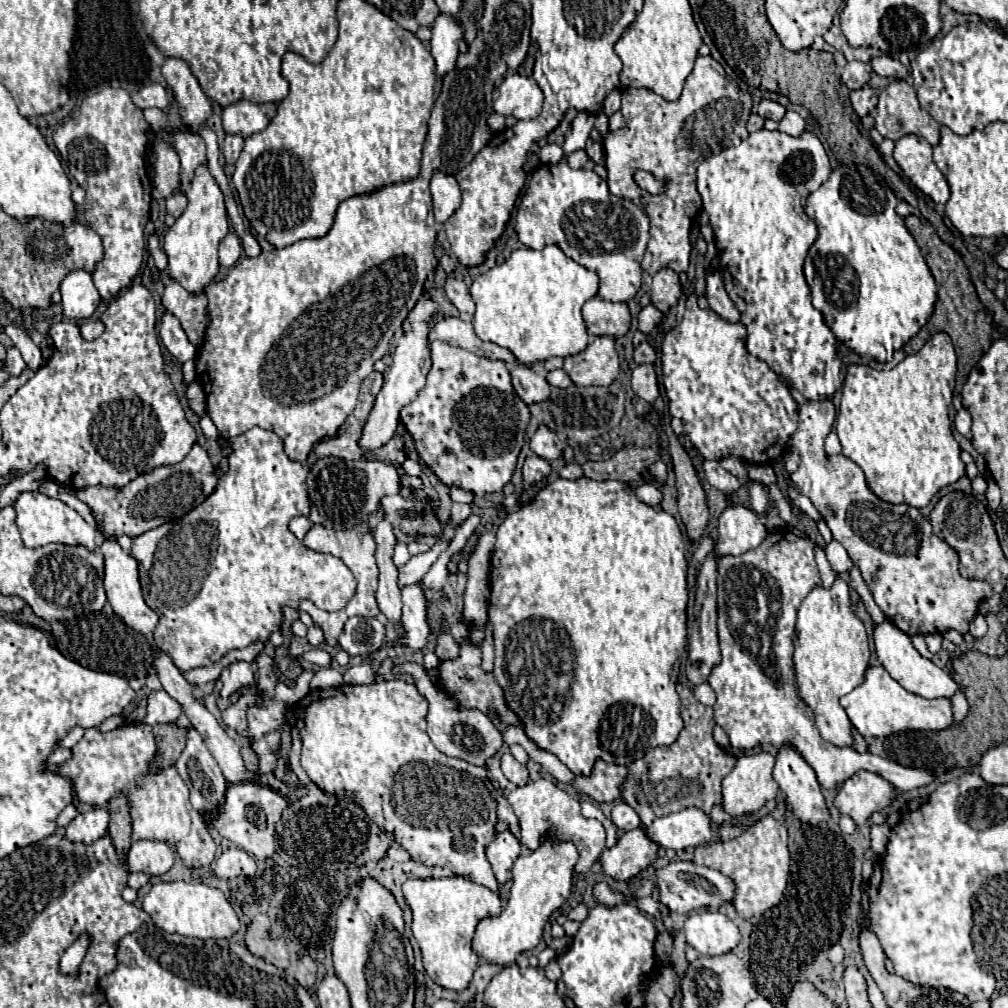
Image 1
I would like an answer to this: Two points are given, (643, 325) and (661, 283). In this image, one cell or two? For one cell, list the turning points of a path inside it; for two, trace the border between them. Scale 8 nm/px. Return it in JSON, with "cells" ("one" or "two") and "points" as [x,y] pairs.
{"cells":"two","points":[[651,302],[654,304],[654,307],[657,307],[665,316]]}

